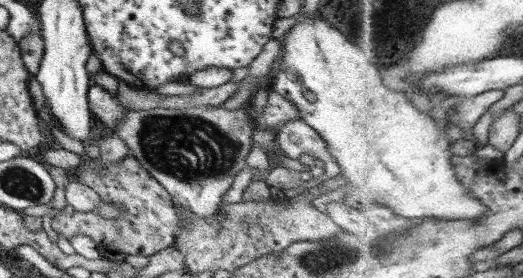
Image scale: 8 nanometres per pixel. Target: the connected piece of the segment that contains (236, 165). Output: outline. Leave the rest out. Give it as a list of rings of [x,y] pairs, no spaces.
[[[248,105],[242,106],[239,109],[229,111],[227,109],[222,109],[221,106],[217,106],[214,109],[207,109],[206,107],[191,107],[191,108],[178,108],[178,109],[164,109],[161,107],[155,107],[151,110],[140,110],[140,111],[129,111],[125,113],[125,118],[121,120],[119,124],[119,129],[115,130],[114,134],[118,135],[119,138],[123,139],[123,142],[130,148],[131,154],[141,163],[141,166],[147,170],[153,178],[156,178],[159,181],[159,184],[164,186],[164,189],[172,196],[172,201],[176,208],[177,216],[180,220],[180,232],[183,229],[188,229],[188,220],[189,214],[195,213],[196,217],[210,217],[212,214],[218,212],[218,208],[222,203],[222,198],[225,192],[229,190],[233,178],[235,175],[241,171],[243,168],[246,168],[247,164],[245,160],[252,148],[252,133],[254,132],[253,122],[249,118],[250,112]]]

